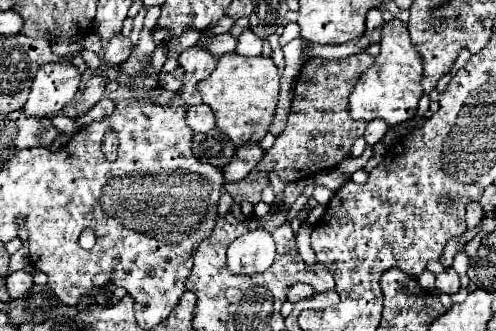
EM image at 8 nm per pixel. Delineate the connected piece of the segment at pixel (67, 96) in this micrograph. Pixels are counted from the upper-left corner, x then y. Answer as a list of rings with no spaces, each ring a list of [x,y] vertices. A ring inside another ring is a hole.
[[[45,63],[45,67],[39,67],[33,79],[29,99],[21,113],[31,117],[55,117],[75,99],[79,83],[81,75],[75,65]]]

